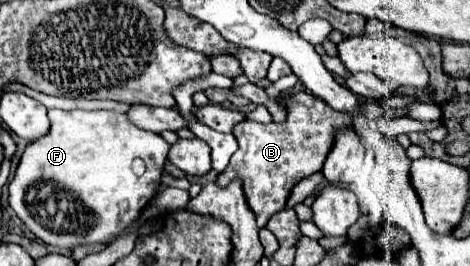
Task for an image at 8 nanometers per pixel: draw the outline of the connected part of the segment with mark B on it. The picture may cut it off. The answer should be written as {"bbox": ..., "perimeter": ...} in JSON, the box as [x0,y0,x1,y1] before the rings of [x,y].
{"bbox":[218,91,350,227],"perimeter":[[[306,91],[286,95],[284,109],[284,123],[258,123],[244,119],[234,127],[232,133],[238,139],[238,151],[230,157],[228,167],[218,179],[220,183],[228,183],[234,177],[242,179],[246,199],[258,219],[258,227],[264,227],[270,215],[286,207],[288,195],[300,179],[322,169],[334,147],[336,133],[350,125],[348,115],[334,111],[326,101]]]}

